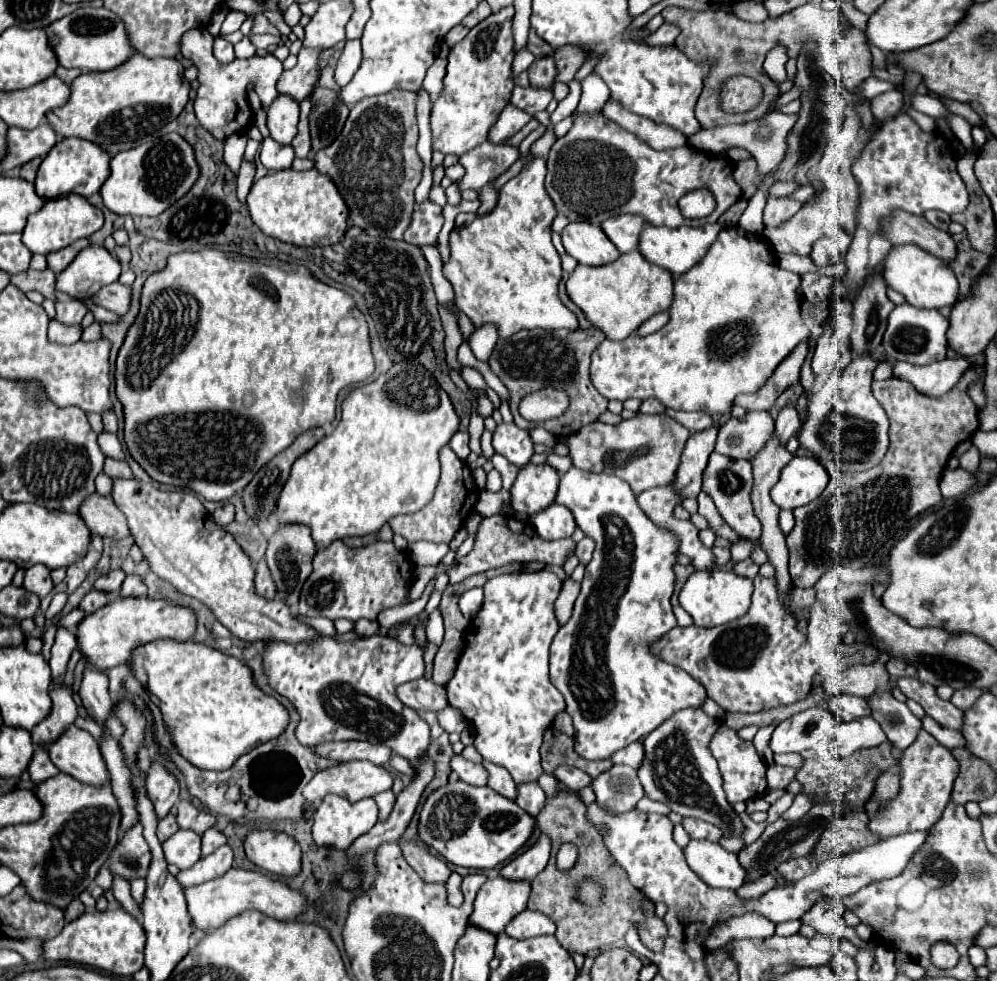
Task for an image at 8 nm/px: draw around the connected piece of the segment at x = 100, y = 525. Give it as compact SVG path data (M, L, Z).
M100 494L88 496L80 506L80 516L88 530L100 534L102 538L108 536L112 540L122 540L130 536L126 518L120 514L120 508L112 502L112 498L104 498Z

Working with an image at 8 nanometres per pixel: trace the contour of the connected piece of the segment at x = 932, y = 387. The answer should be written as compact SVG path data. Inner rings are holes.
M962 356L944 358L928 366L912 366L908 362L896 362L894 376L912 382L922 394L942 396L960 382L968 366L970 362Z

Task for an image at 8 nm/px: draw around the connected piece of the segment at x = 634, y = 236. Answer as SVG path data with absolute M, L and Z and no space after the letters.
M622 214L616 218L608 218L602 224L604 234L614 242L614 246L626 254L638 248L638 236L644 226L644 220L634 214Z

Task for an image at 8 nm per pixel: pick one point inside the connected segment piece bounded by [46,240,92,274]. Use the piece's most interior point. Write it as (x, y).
(58, 260)

